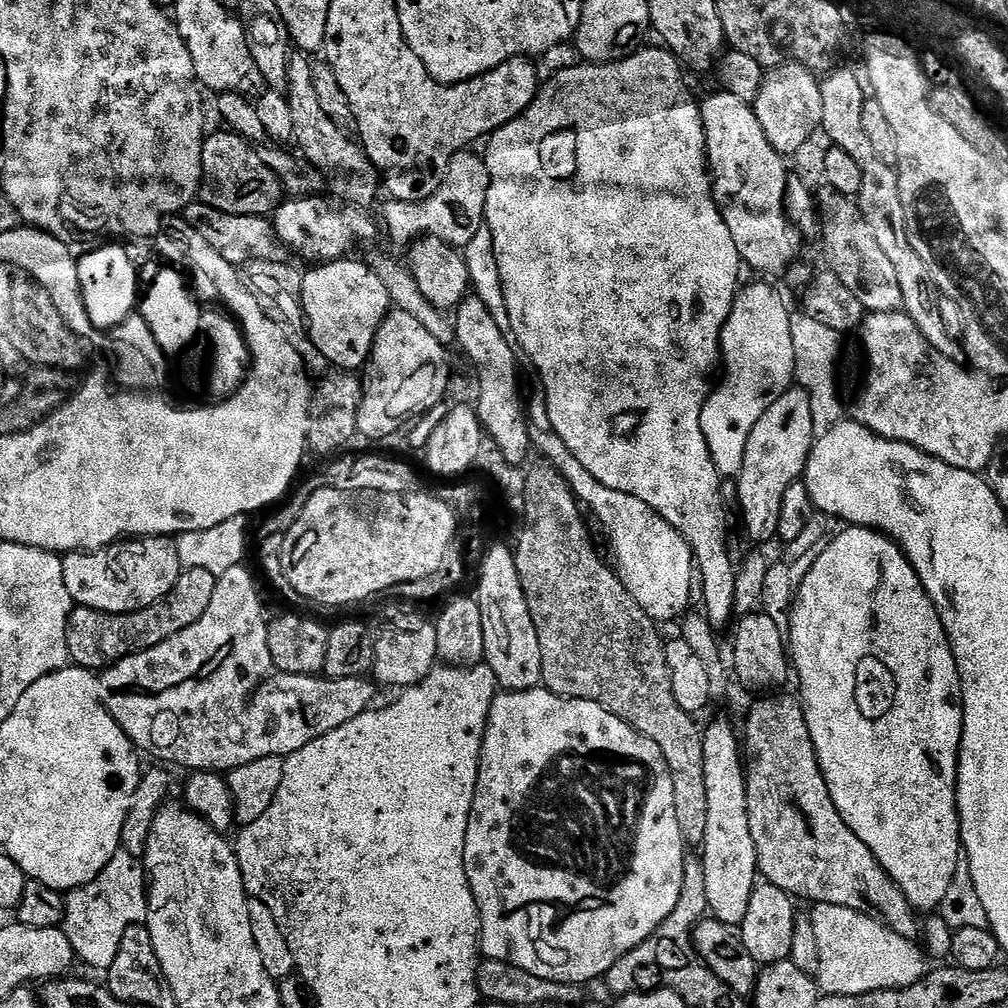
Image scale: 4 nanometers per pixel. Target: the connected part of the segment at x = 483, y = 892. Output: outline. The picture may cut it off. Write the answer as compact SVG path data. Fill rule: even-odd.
M543 686L531 688L528 692L497 691L490 706L488 728L484 732L480 773L464 847L466 878L480 911L480 951L487 959L509 963L518 970L526 970L527 974L556 983L584 986L587 980L607 977L609 970L652 936L654 930L670 918L670 910L678 906L685 855L678 810L674 808L674 778L662 750L653 740L631 728L609 708L589 700L570 700L567 696L549 692Z

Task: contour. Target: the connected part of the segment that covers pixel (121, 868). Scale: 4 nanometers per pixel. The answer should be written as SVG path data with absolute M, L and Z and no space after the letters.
M121 848L94 882L69 893L62 929L83 965L99 972L110 969L124 932L148 917L147 885L147 871L141 859Z

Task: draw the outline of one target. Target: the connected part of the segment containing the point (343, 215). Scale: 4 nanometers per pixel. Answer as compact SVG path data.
M323 195L288 198L274 213L274 225L277 238L289 251L308 262L327 262L342 260L348 252L368 232L367 211L357 207L343 206L335 208L331 199L324 200Z

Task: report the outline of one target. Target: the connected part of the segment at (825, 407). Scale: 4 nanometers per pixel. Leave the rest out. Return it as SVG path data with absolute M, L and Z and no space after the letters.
M803 310L792 312L790 332L794 334L796 351L795 379L799 387L808 391L810 414L814 414L814 430L817 436L821 436L846 416L846 404L840 401L840 384L836 381L836 367L844 352L845 337L838 330L830 330L830 326L822 326L822 322L810 318Z

